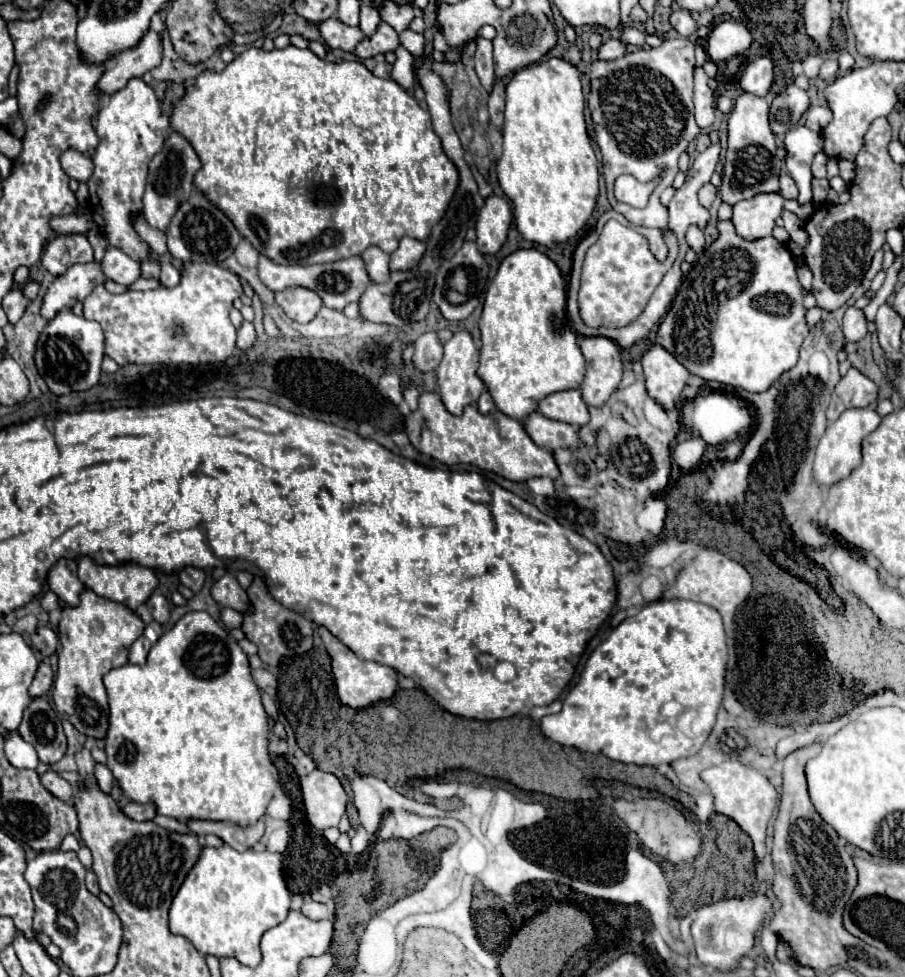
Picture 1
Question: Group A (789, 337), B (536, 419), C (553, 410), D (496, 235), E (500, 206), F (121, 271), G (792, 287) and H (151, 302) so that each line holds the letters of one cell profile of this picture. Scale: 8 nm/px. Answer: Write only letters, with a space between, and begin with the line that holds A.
A G
B
C
D E
F
H

